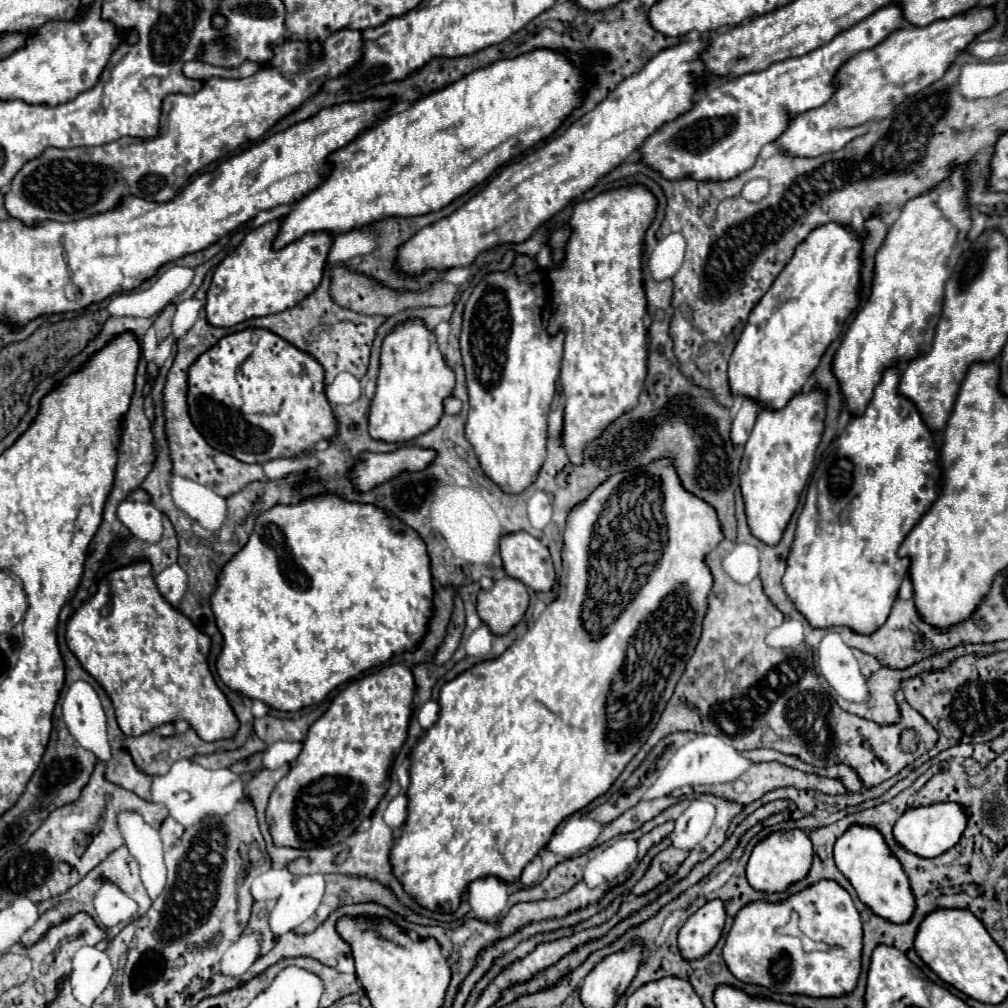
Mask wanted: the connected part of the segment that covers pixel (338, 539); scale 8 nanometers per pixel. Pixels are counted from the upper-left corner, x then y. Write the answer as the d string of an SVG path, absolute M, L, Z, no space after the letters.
M335 494L317 496L311 500L305 500L297 506L275 506L269 512L263 512L257 522L255 530L245 544L245 548L235 554L225 568L219 574L217 580L217 592L213 594L213 614L215 622L223 634L223 650L217 660L217 672L225 686L229 686L235 692L241 692L243 696L251 700L261 700L269 704L275 710L283 712L295 712L311 704L319 704L331 690L337 686L355 680L361 672L367 672L369 668L385 664L391 656L401 652L415 652L421 644L421 640L427 634L429 620L435 614L433 606L433 578L429 568L429 554L425 548L425 542L415 534L409 532L409 528L401 528L397 520L389 520L381 508L373 508L369 504L357 504L357 502L345 502Z

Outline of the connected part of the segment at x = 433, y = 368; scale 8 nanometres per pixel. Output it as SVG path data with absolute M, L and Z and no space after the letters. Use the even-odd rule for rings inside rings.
M409 320L383 340L381 368L377 378L377 392L371 400L369 434L373 440L403 444L431 428L443 416L443 400L453 394L455 374L445 364L435 336L421 320Z

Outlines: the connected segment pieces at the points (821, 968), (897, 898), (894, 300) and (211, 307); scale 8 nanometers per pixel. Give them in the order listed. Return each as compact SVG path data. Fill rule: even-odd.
M821 880L785 902L769 904L759 900L757 904L749 904L749 908L741 908L723 946L725 964L737 980L745 984L765 986L773 992L813 998L839 998L851 994L861 974L861 954L863 926L859 912L849 892L843 890L835 880Z
M851 826L835 842L835 864L843 872L843 876L851 882L859 900L865 906L869 906L877 916L893 924L905 924L911 920L915 912L915 896L909 878L901 868L899 860L889 852L883 836L875 828Z
M957 168L953 176L941 182L933 192L909 200L875 254L871 294L849 324L831 364L839 382L843 404L851 416L861 416L865 412L869 400L873 398L873 388L879 384L887 368L925 356L925 352L929 352L929 344L933 344L933 324L937 324L937 316L941 316L941 292L945 290L945 280L949 280L953 266L961 256L965 236L969 232L969 206L965 200L967 182L961 178L961 170L963 168Z
M279 220L267 222L265 226L251 230L243 242L227 254L215 268L211 286L207 290L205 314L213 326L235 326L239 322L269 316L293 308L301 296L307 296L317 288L325 270L325 256L331 248L333 238L327 232L305 234L281 250L273 250L273 240L279 230Z

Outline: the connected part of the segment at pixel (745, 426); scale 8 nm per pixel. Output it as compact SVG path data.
M743 400L741 404L741 410L737 412L735 420L733 420L733 426L731 426L731 442L733 446L743 446L749 438L749 432L757 420L757 412L759 412L759 406L753 402L753 400Z

